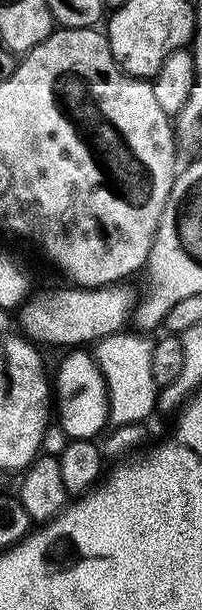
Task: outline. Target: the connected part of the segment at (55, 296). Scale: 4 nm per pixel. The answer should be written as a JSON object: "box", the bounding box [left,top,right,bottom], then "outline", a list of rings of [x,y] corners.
{"box":[20,283,135,347],"outline":[[[118,283],[105,285],[102,289],[68,287],[69,289],[57,289],[51,293],[35,293],[20,306],[20,332],[30,341],[42,346],[85,347],[89,345],[88,341],[100,342],[112,333],[122,332],[130,324],[135,308],[135,293],[133,297],[127,286],[128,284]]]}

